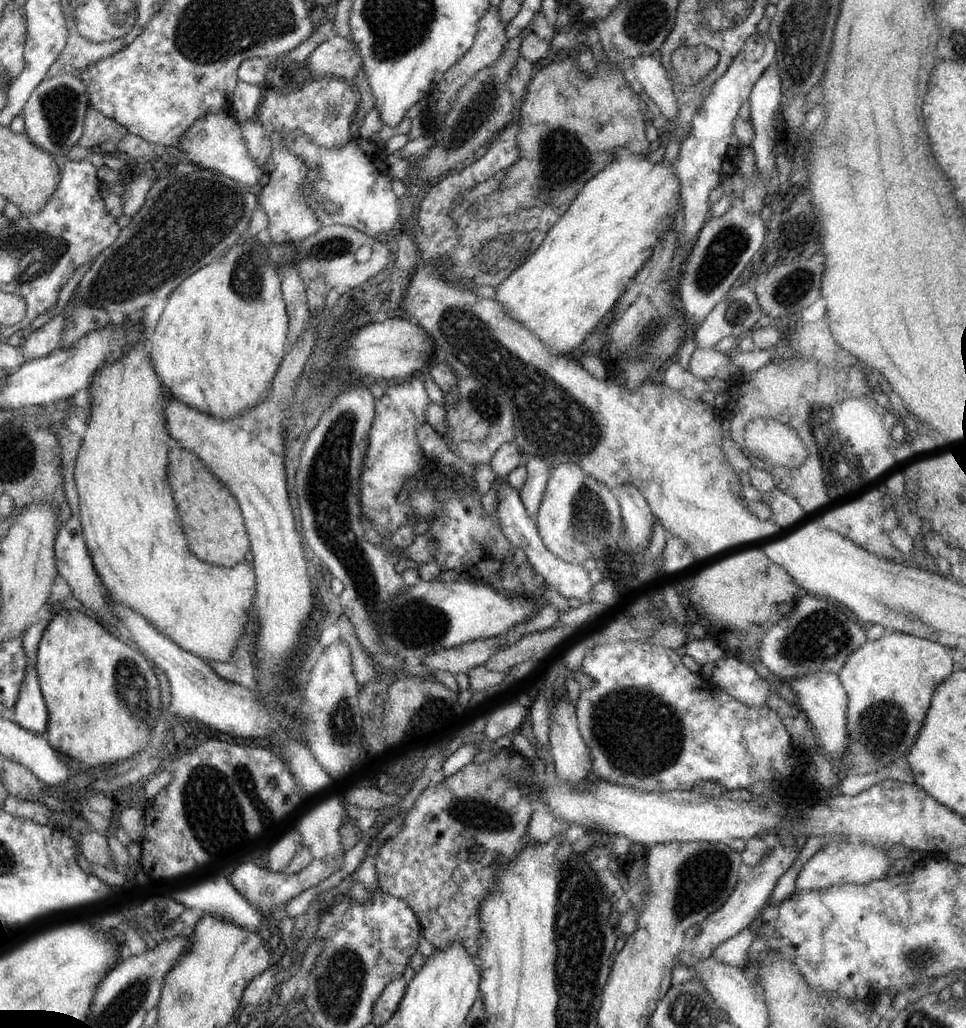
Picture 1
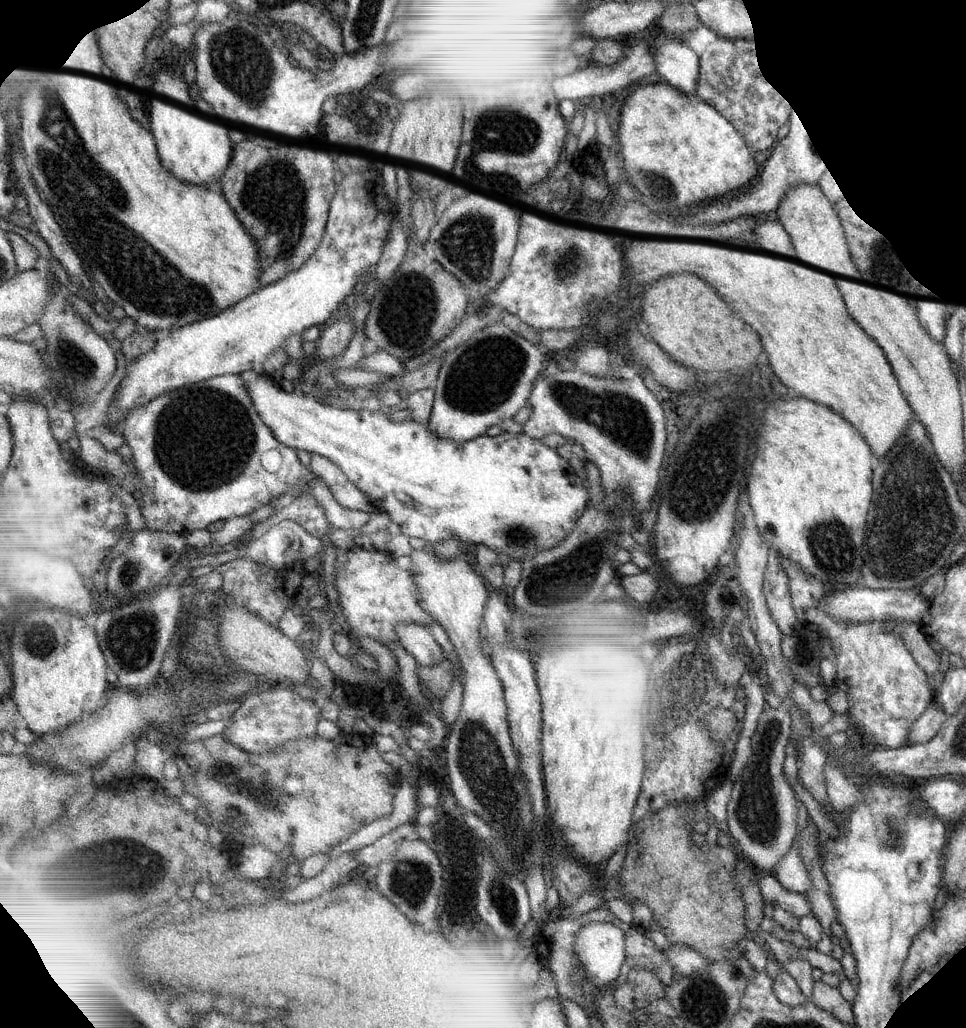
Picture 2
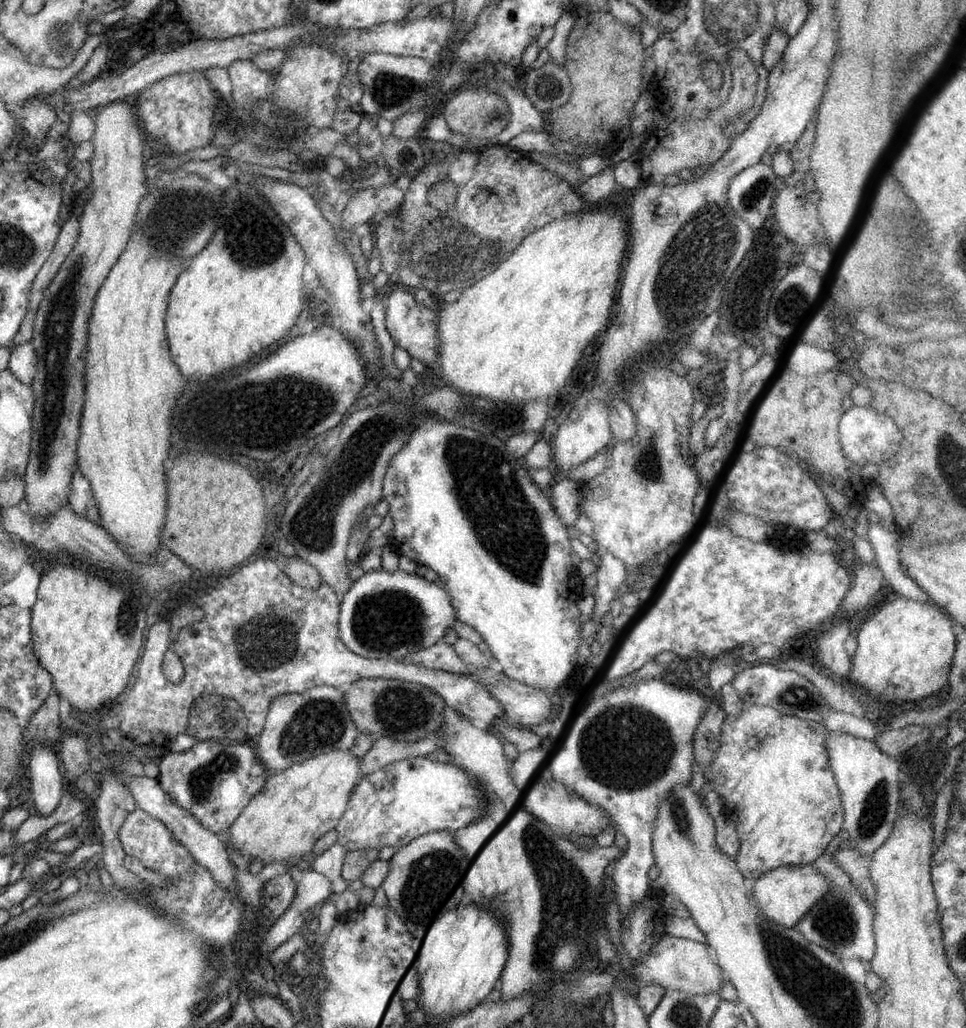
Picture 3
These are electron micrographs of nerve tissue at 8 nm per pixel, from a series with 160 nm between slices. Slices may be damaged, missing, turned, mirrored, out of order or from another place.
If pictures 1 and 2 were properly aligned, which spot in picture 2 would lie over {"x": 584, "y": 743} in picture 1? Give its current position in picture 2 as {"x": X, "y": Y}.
{"x": 234, "y": 398}

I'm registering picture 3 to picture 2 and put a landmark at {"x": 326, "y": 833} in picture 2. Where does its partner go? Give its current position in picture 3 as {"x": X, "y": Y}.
{"x": 801, "y": 371}

